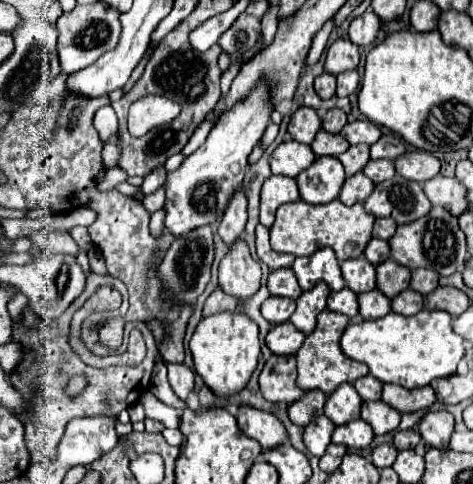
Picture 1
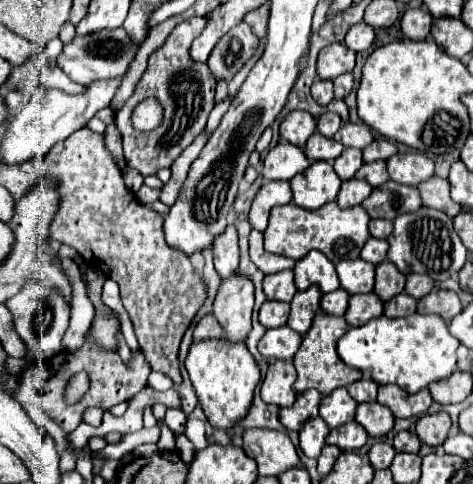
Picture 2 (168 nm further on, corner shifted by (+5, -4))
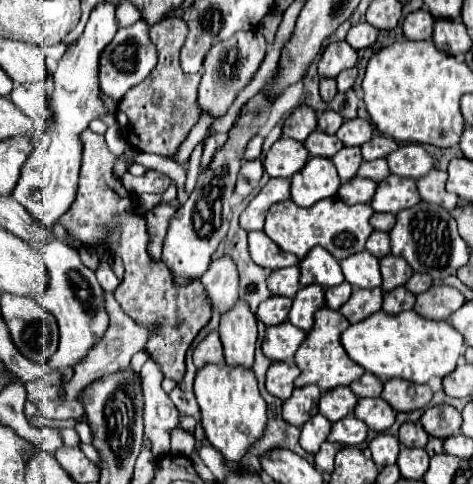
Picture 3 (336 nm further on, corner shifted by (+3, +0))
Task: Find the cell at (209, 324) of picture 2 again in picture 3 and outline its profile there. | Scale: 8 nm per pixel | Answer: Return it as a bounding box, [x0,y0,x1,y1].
[193,331,223,369]

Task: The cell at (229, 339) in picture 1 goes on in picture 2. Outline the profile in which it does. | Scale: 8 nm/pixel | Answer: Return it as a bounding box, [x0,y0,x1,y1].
[185,337,259,429]

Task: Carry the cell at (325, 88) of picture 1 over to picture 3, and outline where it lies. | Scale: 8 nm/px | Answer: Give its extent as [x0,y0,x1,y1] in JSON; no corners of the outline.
[321,79,337,103]

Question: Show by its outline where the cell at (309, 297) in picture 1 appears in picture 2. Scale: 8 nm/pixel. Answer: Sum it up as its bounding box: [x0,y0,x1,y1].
[287,287,321,333]

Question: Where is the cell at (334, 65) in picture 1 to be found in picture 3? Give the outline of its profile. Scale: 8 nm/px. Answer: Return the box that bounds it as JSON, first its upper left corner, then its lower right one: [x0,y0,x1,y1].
[319,41,357,77]

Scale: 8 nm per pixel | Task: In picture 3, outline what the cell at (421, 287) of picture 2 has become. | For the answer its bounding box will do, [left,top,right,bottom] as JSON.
[405,273,431,295]

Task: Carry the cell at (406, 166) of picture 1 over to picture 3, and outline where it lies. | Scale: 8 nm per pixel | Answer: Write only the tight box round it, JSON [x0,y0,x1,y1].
[387,143,433,179]

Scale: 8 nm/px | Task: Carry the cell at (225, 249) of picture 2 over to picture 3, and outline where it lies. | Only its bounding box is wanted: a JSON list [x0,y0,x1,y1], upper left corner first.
[201,257,239,315]

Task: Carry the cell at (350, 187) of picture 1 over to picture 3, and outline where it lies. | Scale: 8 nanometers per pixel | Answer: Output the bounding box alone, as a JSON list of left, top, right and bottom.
[339,177,377,205]

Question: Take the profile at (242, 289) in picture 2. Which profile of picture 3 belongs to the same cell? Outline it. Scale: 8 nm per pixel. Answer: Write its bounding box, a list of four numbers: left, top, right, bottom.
[219,301,257,369]

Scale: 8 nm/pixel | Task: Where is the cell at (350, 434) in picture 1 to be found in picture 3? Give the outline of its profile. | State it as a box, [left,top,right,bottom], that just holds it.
[327,415,367,445]

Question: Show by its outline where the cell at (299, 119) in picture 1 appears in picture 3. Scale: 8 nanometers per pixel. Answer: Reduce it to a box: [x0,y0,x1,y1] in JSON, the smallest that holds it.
[283,105,317,141]

